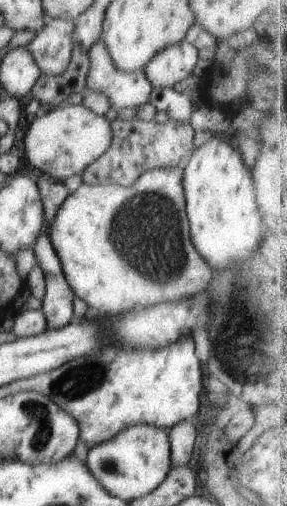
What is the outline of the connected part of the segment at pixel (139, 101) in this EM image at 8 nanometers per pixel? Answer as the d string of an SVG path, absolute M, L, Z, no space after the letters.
M99 38L89 50L89 72L87 88L104 94L113 110L137 108L149 102L153 85L143 71L119 70Z

